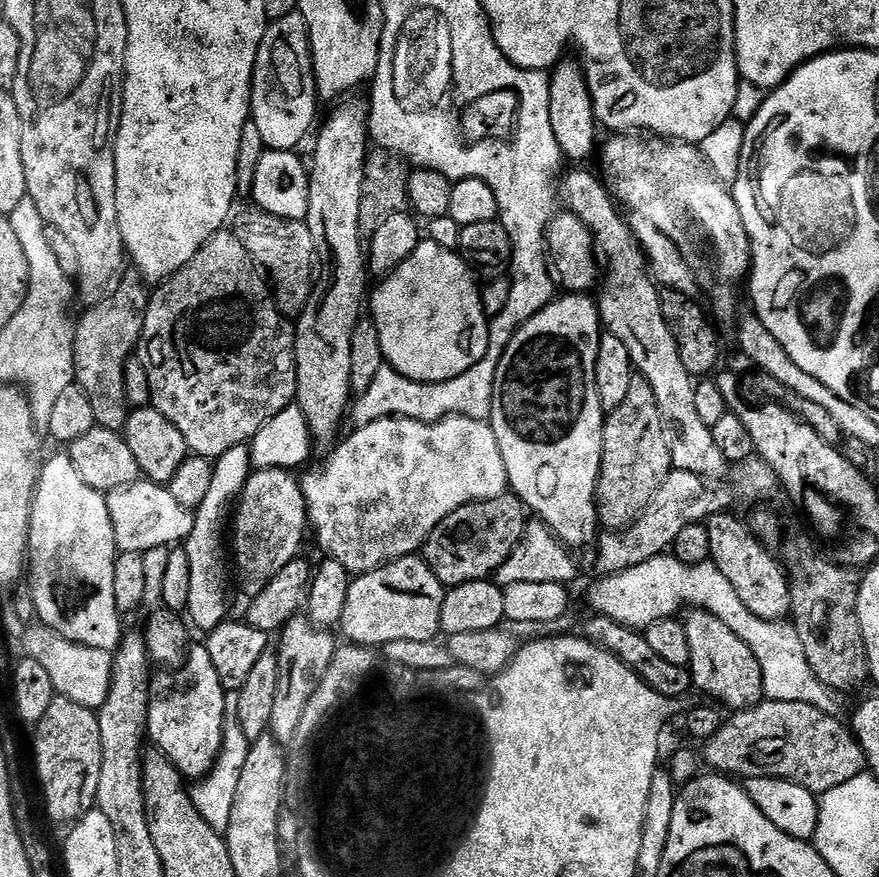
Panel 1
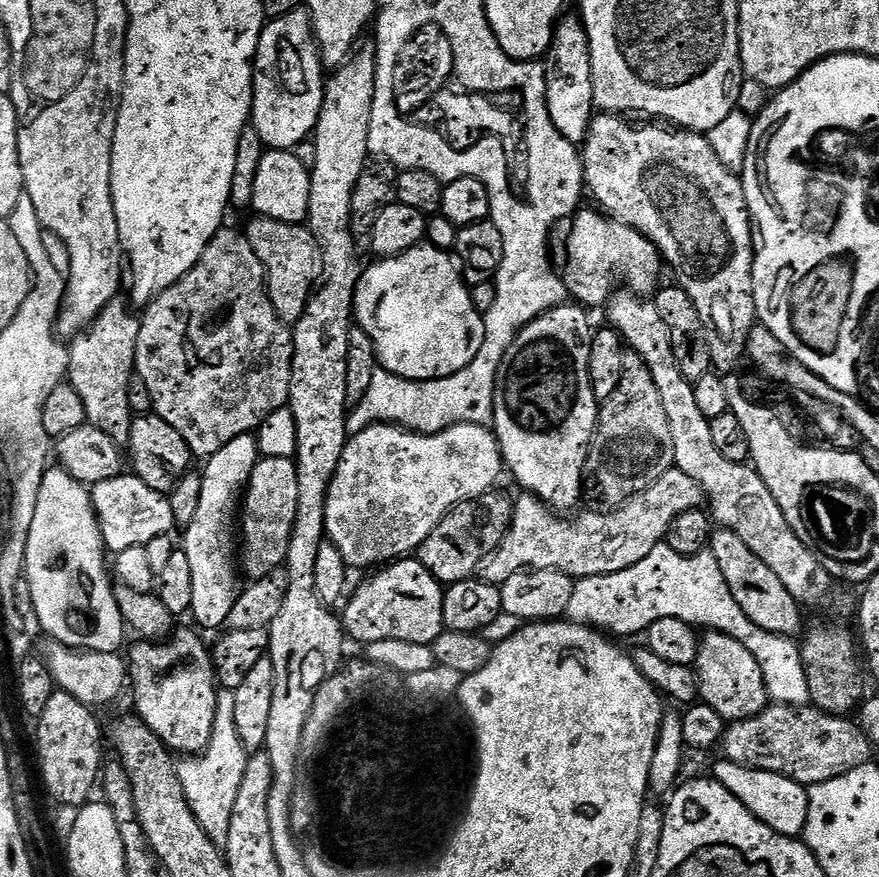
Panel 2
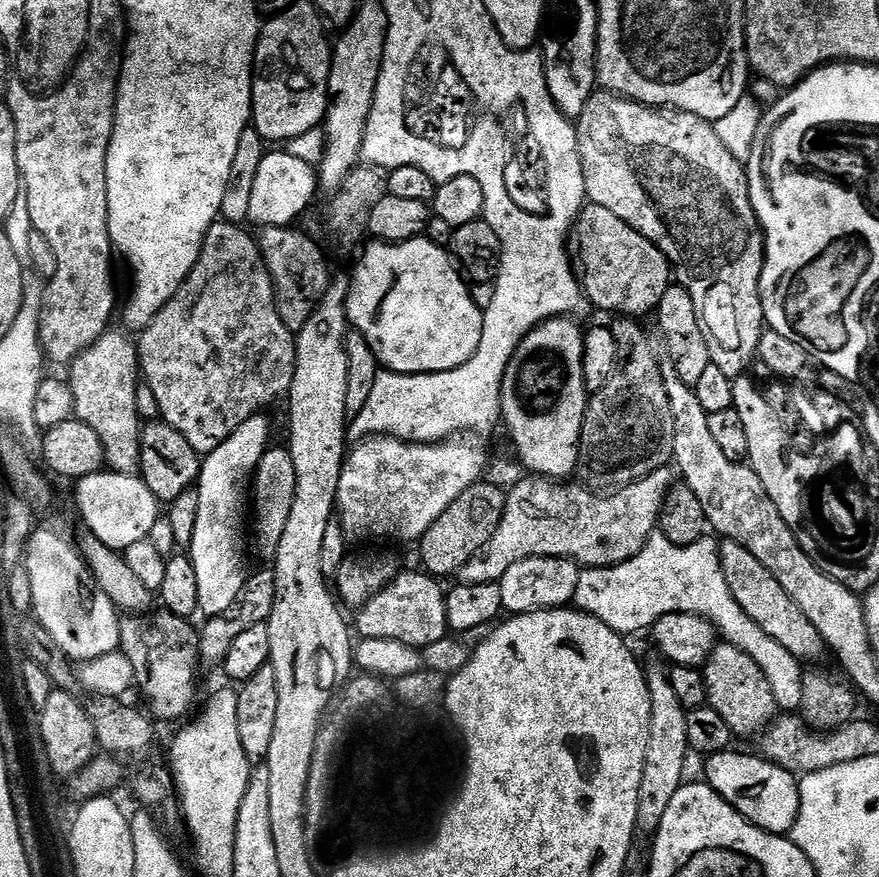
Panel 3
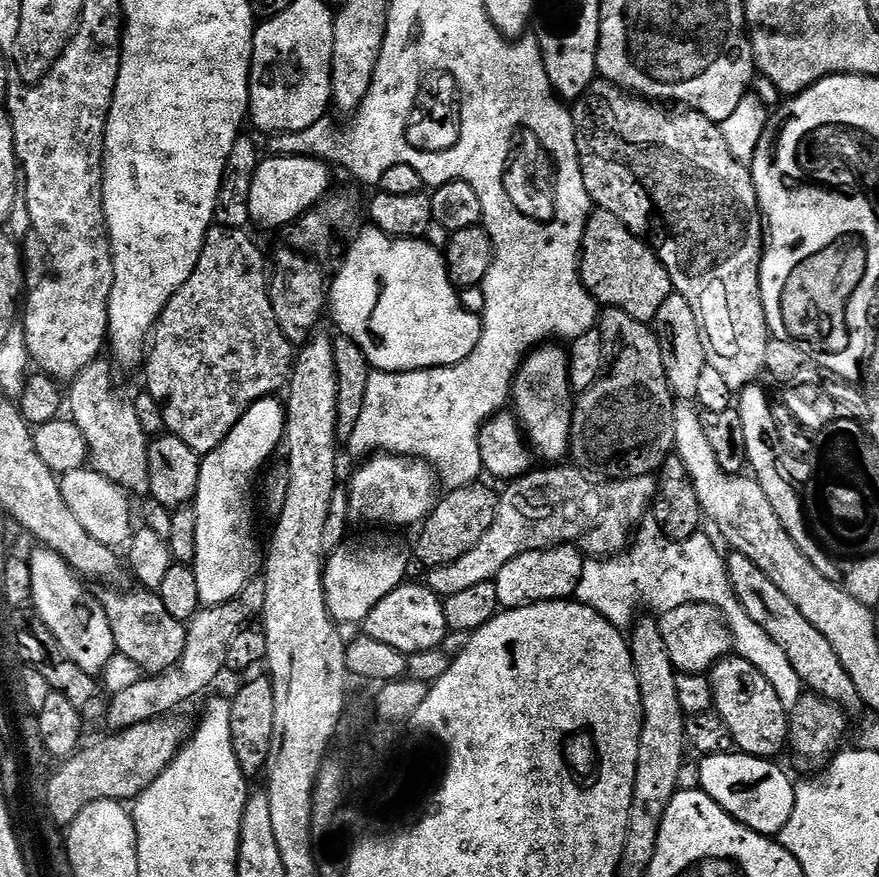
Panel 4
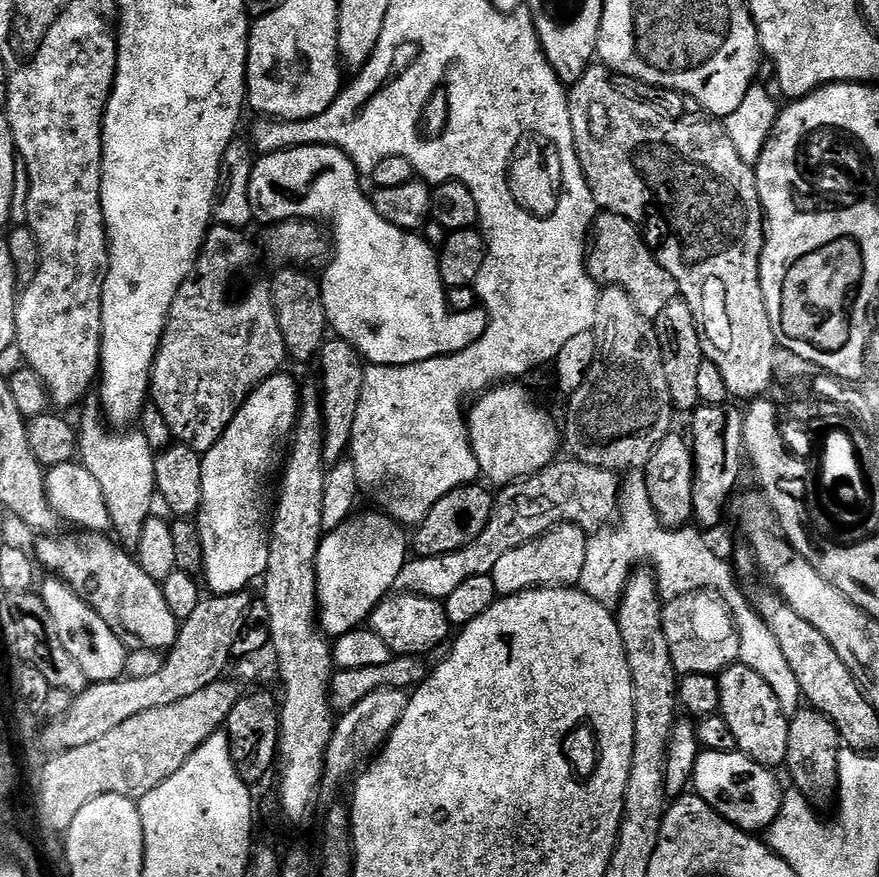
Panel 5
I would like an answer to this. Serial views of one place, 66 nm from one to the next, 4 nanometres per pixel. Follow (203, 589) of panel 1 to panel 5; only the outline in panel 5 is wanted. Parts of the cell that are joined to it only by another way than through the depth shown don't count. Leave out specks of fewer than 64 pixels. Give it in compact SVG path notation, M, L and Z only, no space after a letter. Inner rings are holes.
M281 370L266 378L246 398L246 402L234 414L230 426L209 452L202 456L202 502L198 513L198 527L202 538L204 559L203 583L213 596L234 596L251 589L251 584L261 579L268 571L270 562L270 500L268 504L268 479L286 452L286 445L296 426L296 418L302 399L301 389L296 389L296 380Z

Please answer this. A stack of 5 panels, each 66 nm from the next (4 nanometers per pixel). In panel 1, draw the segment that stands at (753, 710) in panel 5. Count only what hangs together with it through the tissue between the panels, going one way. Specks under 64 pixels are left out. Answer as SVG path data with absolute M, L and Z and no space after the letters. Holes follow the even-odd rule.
M692 608L682 623L686 630L686 642L690 642L690 662L687 669L692 673L695 691L711 698L717 705L728 710L752 708L765 699L762 682L762 666L758 666L758 658L754 658L754 650L722 622L722 618L714 618L701 608Z

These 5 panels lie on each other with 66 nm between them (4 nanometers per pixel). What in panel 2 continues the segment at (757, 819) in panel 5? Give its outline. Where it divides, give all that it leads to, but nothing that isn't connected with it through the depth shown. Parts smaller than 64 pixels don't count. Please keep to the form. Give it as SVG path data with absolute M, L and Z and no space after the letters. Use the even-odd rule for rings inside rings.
M720 758L713 766L711 775L742 804L750 814L754 814L763 824L770 826L778 834L799 837L803 833L808 813L808 788L794 782L782 774L766 770L743 768Z

